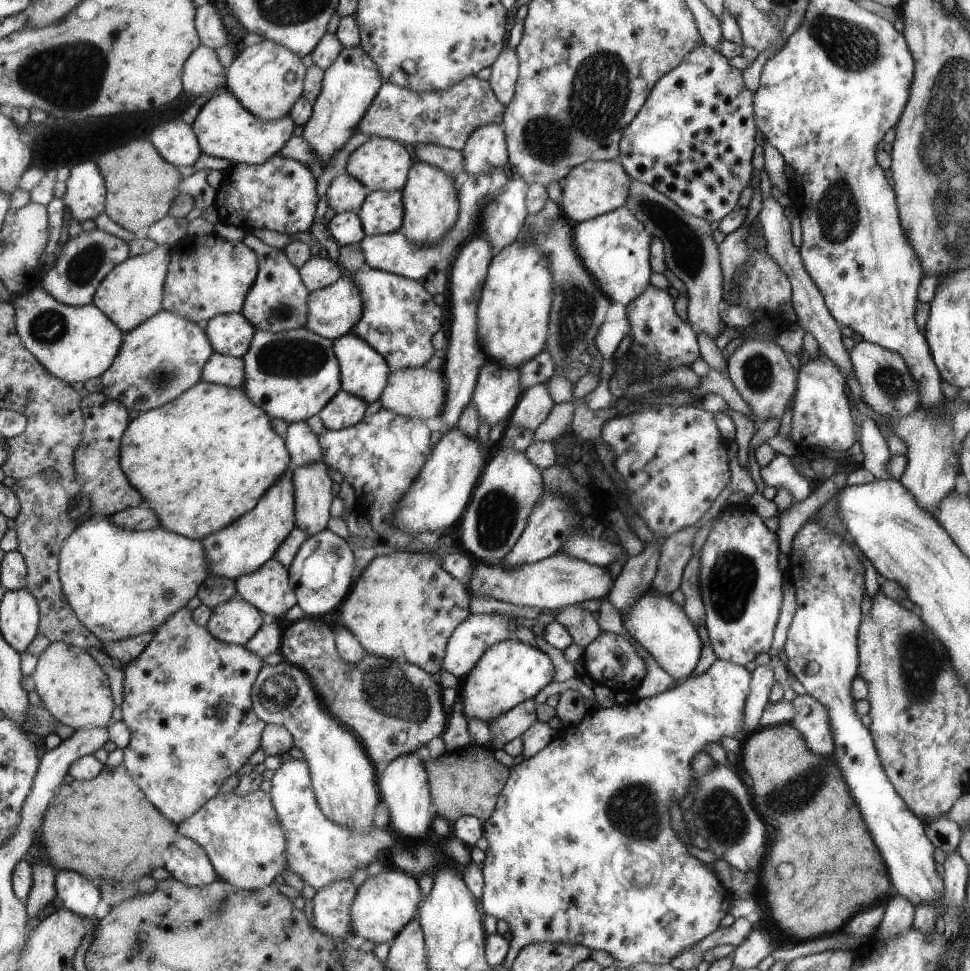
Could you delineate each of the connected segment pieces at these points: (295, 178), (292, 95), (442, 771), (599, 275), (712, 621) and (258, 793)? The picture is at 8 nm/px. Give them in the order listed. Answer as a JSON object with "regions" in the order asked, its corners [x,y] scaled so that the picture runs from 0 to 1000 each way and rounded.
{"regions":[[[[282,160],[272,169],[243,168],[236,171],[223,195],[219,212],[226,230],[246,233],[251,238],[271,235],[300,242],[320,238],[328,204],[328,200],[325,200],[325,183],[316,175],[316,171]]],[[[271,40],[261,47],[255,47],[240,61],[233,75],[234,94],[258,117],[271,125],[290,123],[311,99],[312,74],[310,60],[298,49]]],[[[485,766],[481,770],[465,775],[458,774],[451,781],[444,781],[438,768],[432,775],[442,800],[443,818],[451,841],[467,849],[477,839],[490,840],[496,847],[507,840],[524,799],[524,791],[508,780],[508,772]]],[[[644,212],[591,233],[592,255],[600,272],[631,311],[644,315],[667,297],[672,279],[669,278],[670,270],[667,270],[670,268],[670,262],[667,262],[669,241],[665,237],[665,233]]],[[[748,520],[729,550],[720,571],[720,604],[726,625],[726,639],[731,663],[738,679],[755,684],[770,684],[778,676],[793,669],[799,641],[805,624],[805,589],[801,585],[803,575],[801,552],[789,544],[785,533],[769,520]]],[[[268,813],[255,818],[226,817],[215,823],[195,843],[189,844],[182,850],[182,862],[195,863],[203,867],[214,882],[223,902],[234,910],[241,911],[243,916],[265,917],[280,910],[285,901],[293,901],[295,894],[294,884],[294,857],[288,849],[286,838],[282,836],[278,818]]]]}

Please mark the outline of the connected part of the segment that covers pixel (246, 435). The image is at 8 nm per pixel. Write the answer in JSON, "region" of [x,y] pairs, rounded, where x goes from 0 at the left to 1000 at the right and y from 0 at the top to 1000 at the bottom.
{"region":[[[206,391],[184,410],[166,419],[143,425],[126,452],[127,485],[147,510],[147,518],[160,527],[165,543],[182,551],[203,555],[241,539],[262,523],[299,477],[295,457],[279,443],[277,429],[253,404]]]}

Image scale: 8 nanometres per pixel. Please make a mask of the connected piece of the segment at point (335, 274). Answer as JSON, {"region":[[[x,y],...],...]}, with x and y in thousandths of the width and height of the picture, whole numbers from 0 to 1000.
{"region":[[[322,263],[315,271],[307,276],[310,280],[312,294],[319,300],[328,300],[331,297],[340,295],[354,282],[345,268],[327,263]]]}

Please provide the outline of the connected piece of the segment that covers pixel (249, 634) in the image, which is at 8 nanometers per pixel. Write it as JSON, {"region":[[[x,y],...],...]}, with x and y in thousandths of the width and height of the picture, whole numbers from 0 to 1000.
{"region":[[[242,611],[236,618],[218,627],[218,634],[214,636],[211,646],[218,655],[225,657],[232,663],[252,665],[266,651],[267,643],[269,643],[269,634],[263,628],[262,623],[255,622],[254,618]]]}

